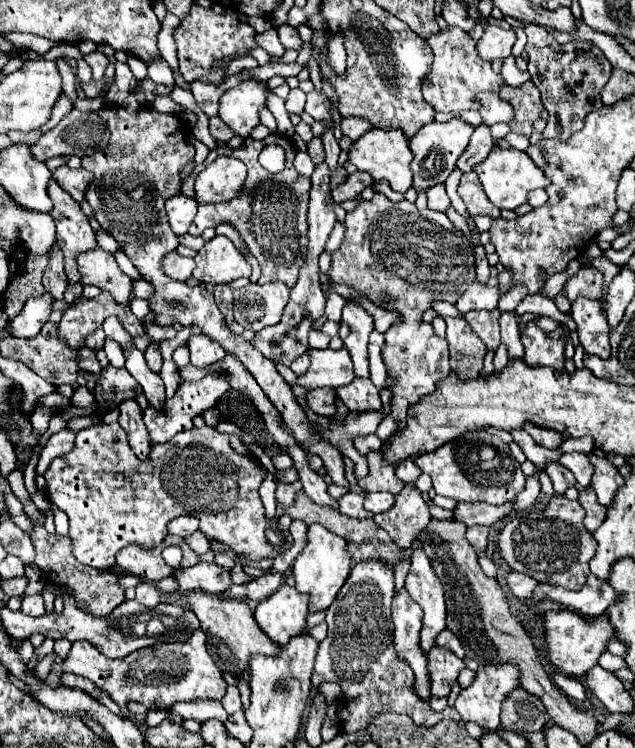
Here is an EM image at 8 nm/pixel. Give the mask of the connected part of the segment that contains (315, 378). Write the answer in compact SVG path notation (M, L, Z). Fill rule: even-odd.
M346 348L340 350L309 349L310 368L306 370L304 376L298 378L298 384L304 386L306 390L314 388L336 388L336 386L346 386L354 378L352 372L352 360Z

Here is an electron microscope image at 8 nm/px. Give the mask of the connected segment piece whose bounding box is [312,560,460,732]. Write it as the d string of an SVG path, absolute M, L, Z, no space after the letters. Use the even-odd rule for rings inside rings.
M364 560L354 566L350 572L346 584L338 592L336 600L330 604L328 614L326 614L326 624L328 624L328 636L322 640L318 656L316 656L316 666L312 674L312 682L338 682L344 692L342 704L350 710L350 720L342 724L342 732L358 732L366 728L368 718L376 712L400 712L408 714L414 724L418 726L434 726L438 720L460 720L458 712L454 708L446 708L442 712L434 712L430 704L422 704L418 700L416 692L412 690L412 678L414 674L410 672L408 664L402 664L398 660L398 652L394 652L394 624L390 624L390 602L394 596L394 570L388 568L384 560Z

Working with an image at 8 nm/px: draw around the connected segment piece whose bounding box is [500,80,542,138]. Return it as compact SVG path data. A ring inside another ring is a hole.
M528 80L518 88L502 86L500 94L514 108L514 120L510 122L510 130L530 138L532 122L540 118L540 110L542 110L538 88Z

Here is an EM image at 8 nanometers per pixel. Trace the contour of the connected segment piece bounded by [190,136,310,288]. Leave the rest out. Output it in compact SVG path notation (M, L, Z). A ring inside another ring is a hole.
M270 136L266 140L252 140L246 138L244 146L238 150L228 152L234 158L240 158L248 166L248 178L244 186L244 194L220 204L200 204L198 214L194 218L194 224L190 226L190 234L198 236L206 228L216 228L218 224L232 224L242 240L248 244L248 250L256 256L260 262L262 274L258 278L258 284L280 280L288 284L290 288L298 280L298 270L304 260L306 246L306 208L308 208L308 190L310 190L310 178L304 178L296 172L292 160L296 156L296 150L292 148L292 142L284 136ZM266 144L280 144L286 150L286 168L280 174L270 174L258 164L258 154Z

